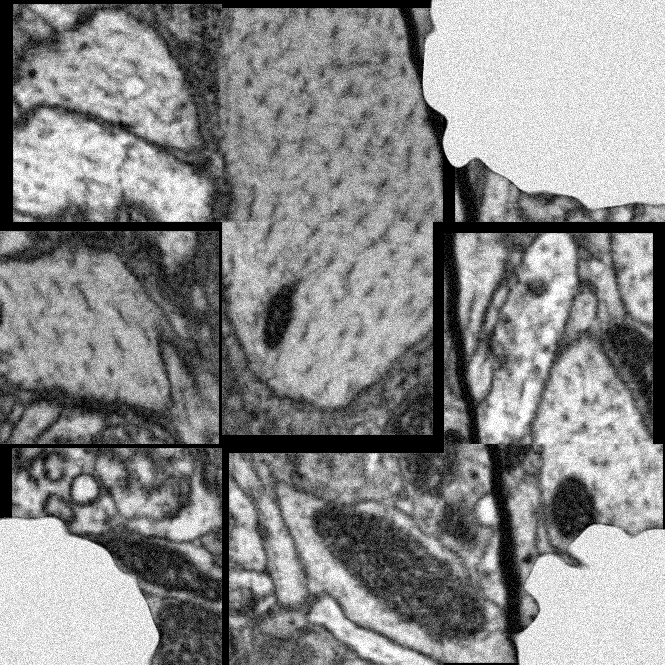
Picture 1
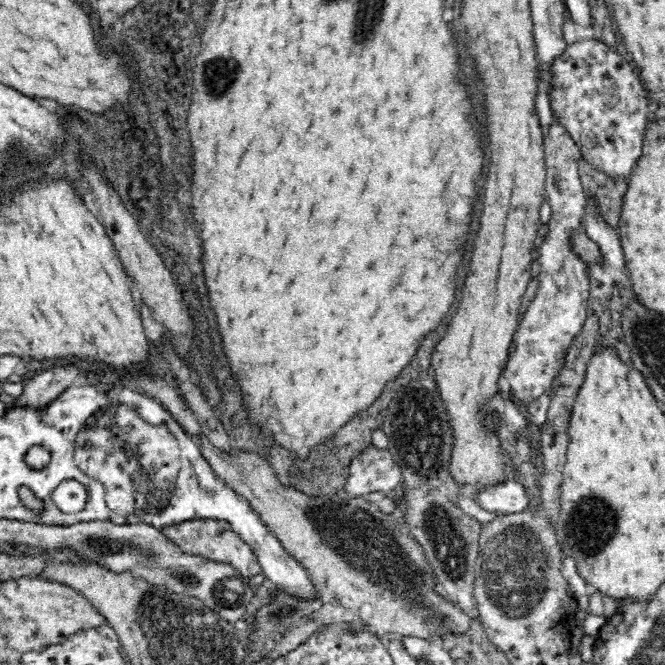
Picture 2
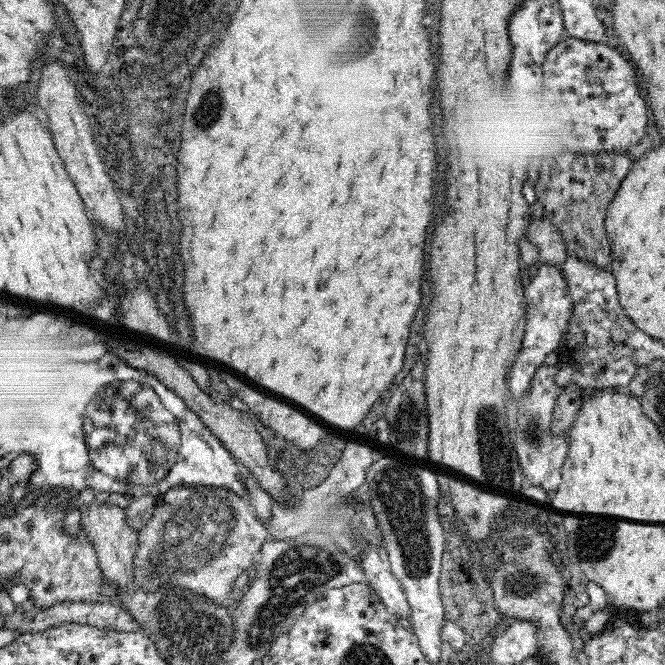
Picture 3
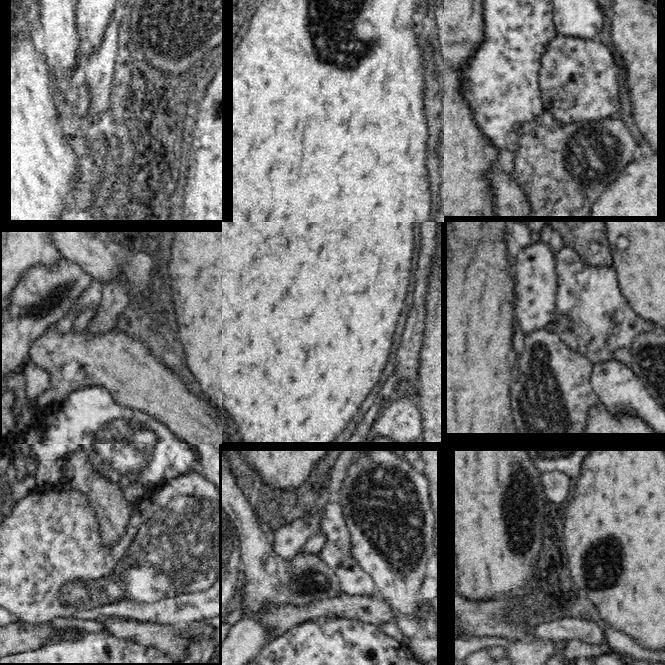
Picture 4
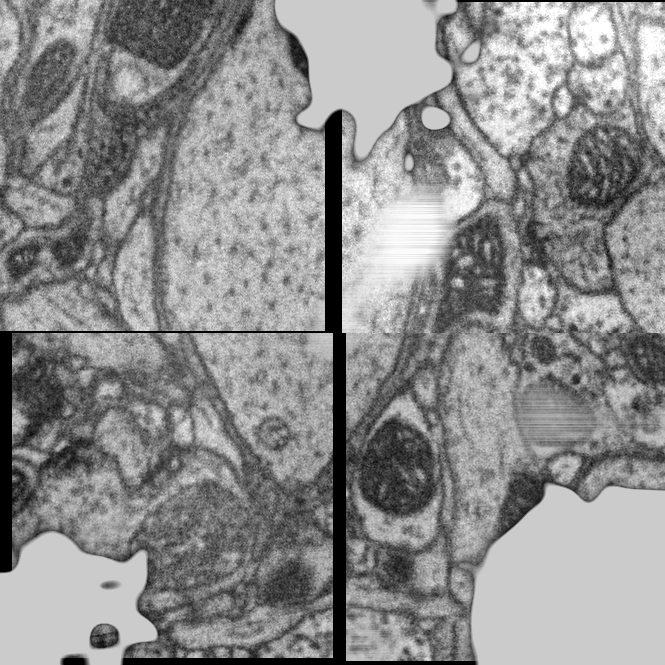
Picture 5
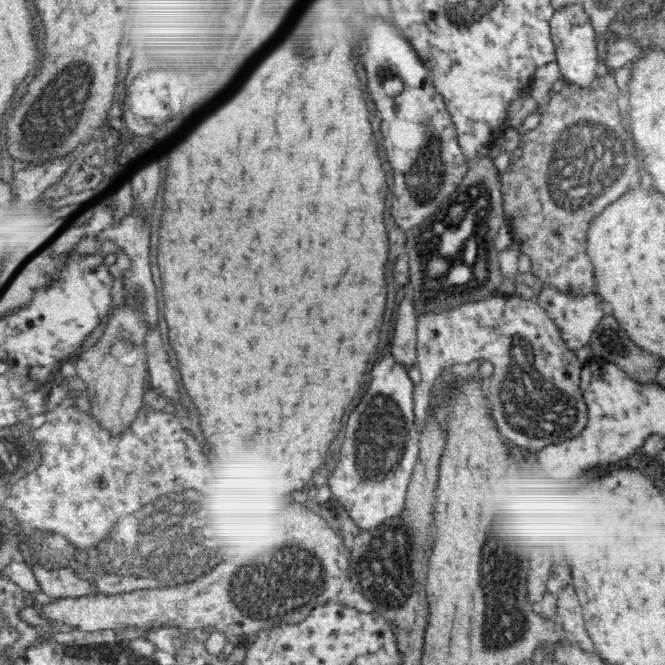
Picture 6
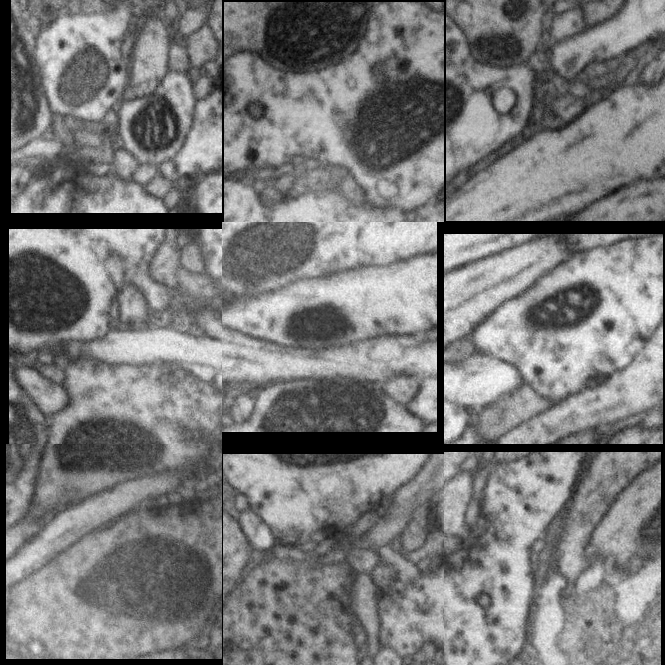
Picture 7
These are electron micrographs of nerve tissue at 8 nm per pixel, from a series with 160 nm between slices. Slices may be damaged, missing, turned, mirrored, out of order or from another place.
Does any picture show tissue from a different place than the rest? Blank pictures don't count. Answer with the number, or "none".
7

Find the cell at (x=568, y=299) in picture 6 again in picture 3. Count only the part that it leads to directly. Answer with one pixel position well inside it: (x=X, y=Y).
(x=603, y=348)

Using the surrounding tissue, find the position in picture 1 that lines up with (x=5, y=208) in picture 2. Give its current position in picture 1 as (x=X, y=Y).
(x=25, y=211)

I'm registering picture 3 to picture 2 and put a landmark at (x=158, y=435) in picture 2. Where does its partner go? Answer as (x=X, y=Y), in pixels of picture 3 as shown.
(x=164, y=416)

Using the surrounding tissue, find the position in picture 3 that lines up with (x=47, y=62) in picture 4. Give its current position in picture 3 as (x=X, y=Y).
(x=33, y=73)

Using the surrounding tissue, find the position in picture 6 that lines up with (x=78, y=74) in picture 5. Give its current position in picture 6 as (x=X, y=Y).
(x=104, y=93)

